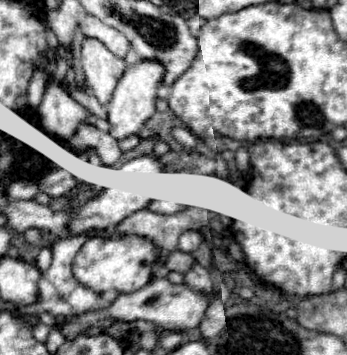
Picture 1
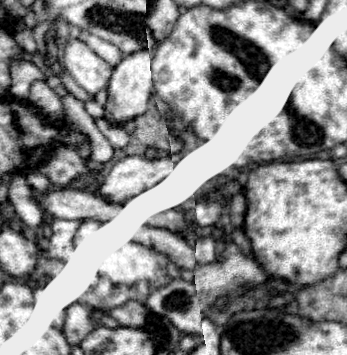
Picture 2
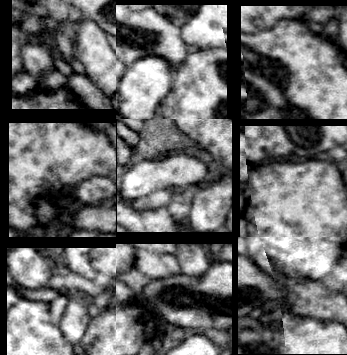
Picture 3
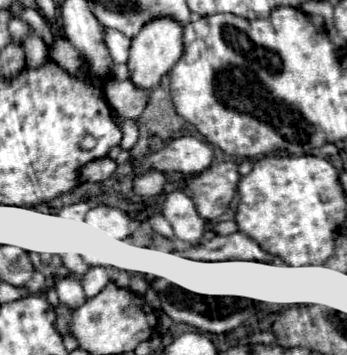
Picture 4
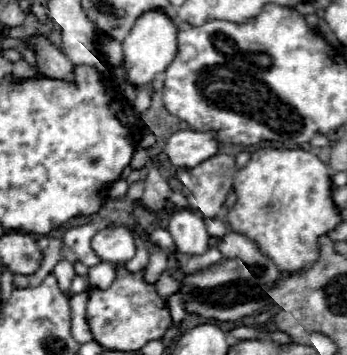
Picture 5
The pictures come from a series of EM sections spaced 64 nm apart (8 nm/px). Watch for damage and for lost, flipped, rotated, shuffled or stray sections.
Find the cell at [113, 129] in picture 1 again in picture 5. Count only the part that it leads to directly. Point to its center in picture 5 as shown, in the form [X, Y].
[152, 43]

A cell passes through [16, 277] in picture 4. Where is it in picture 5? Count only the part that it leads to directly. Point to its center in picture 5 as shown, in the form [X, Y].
[19, 251]

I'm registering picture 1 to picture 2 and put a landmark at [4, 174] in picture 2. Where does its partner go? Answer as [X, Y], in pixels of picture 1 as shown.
[12, 195]

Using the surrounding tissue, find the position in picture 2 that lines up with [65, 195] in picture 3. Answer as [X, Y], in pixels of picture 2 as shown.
[44, 180]

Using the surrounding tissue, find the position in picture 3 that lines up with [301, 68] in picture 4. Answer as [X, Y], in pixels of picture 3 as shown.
[307, 73]

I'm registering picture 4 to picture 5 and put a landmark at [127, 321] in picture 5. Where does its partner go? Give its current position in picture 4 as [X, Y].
[118, 323]

